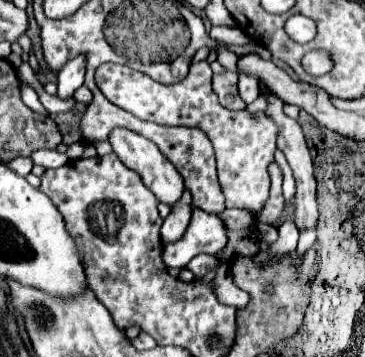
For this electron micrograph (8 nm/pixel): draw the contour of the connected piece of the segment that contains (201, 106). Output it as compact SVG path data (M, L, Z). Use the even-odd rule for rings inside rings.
M206 61L194 63L188 75L172 85L158 83L146 73L140 73L128 65L104 63L96 69L96 85L108 101L140 119L202 129L210 137L216 151L218 179L226 197L226 207L250 209L254 215L258 215L266 205L270 197L268 165L274 161L278 127L266 113L224 109L212 89L212 69Z

